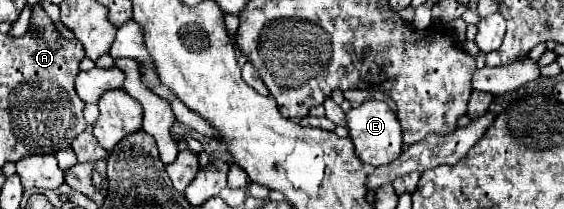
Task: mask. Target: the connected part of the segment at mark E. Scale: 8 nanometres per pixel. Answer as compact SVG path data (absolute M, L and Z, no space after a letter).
M366 101L362 105L356 105L346 113L346 123L348 123L350 137L354 141L354 147L356 147L356 155L360 157L362 163L378 167L378 165L388 165L400 157L400 153L402 153L402 127L396 119L396 113L388 107L388 103Z

